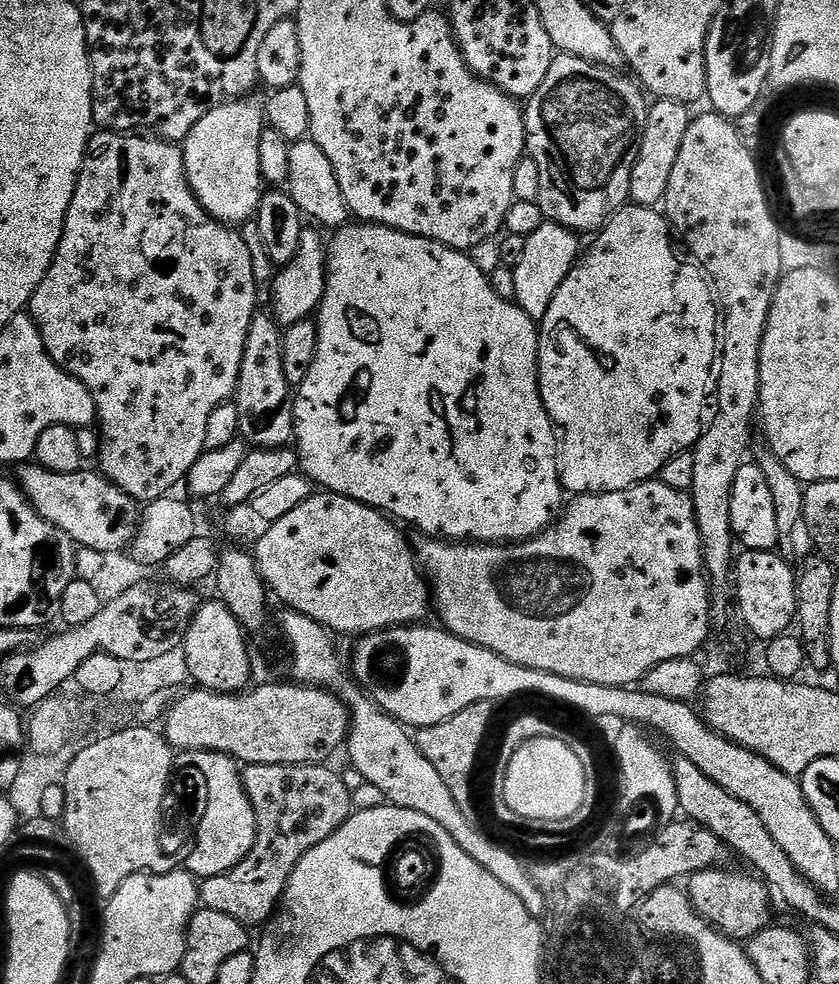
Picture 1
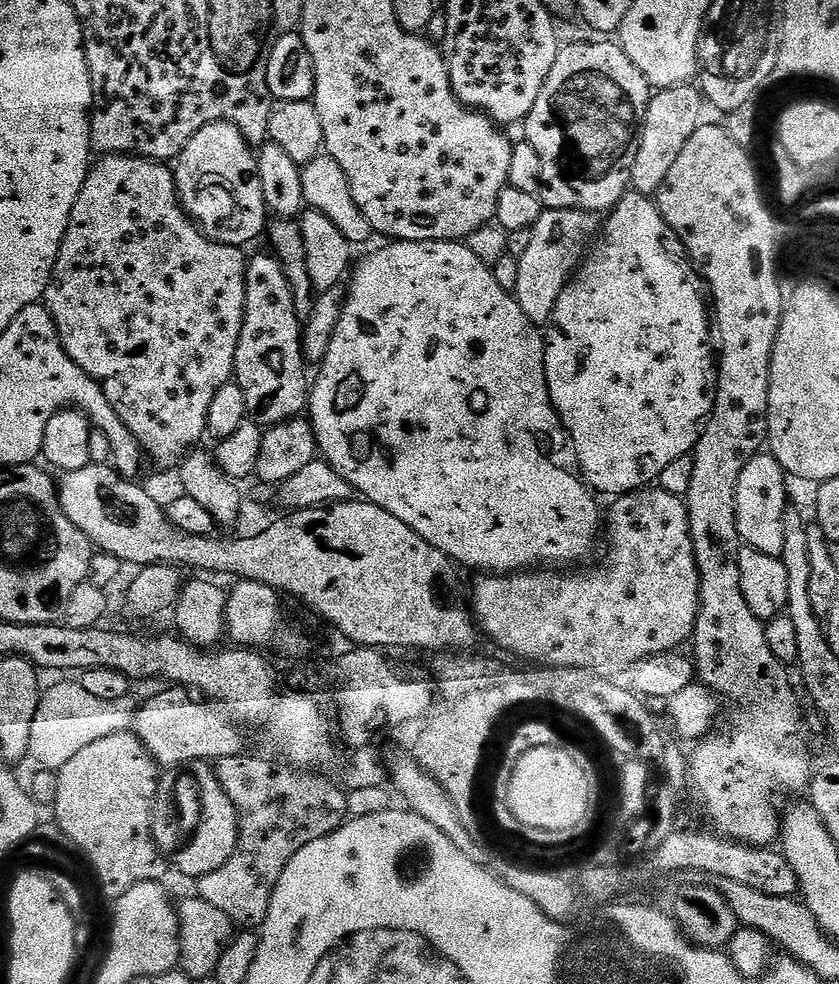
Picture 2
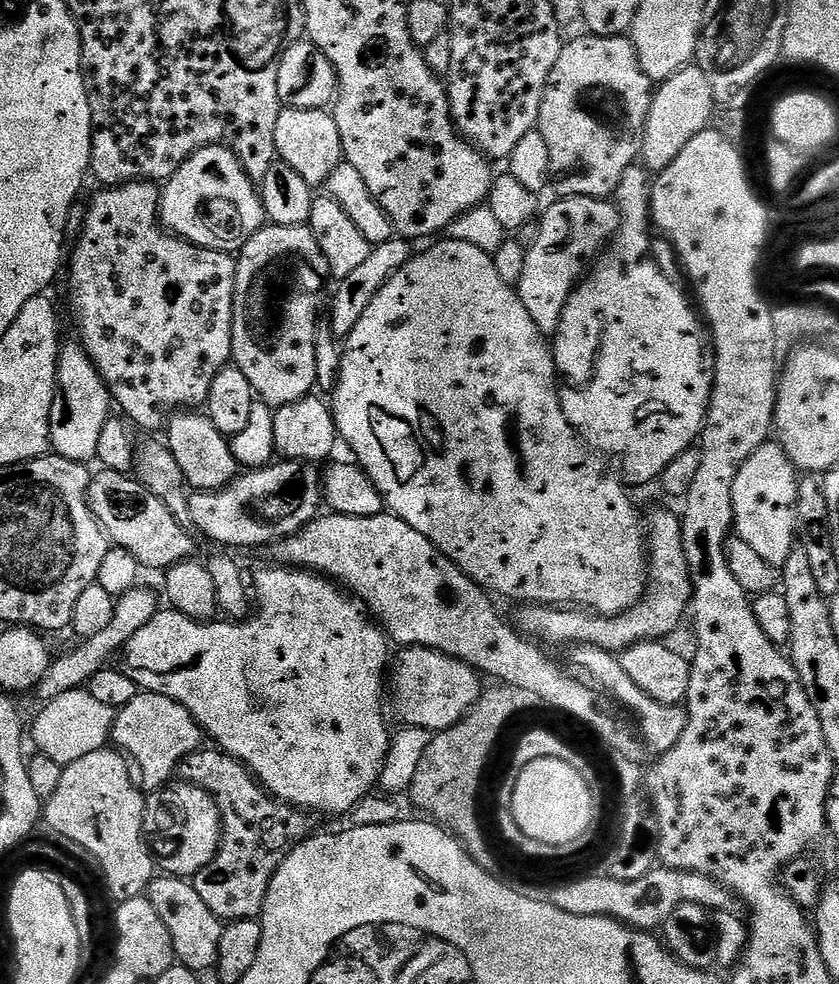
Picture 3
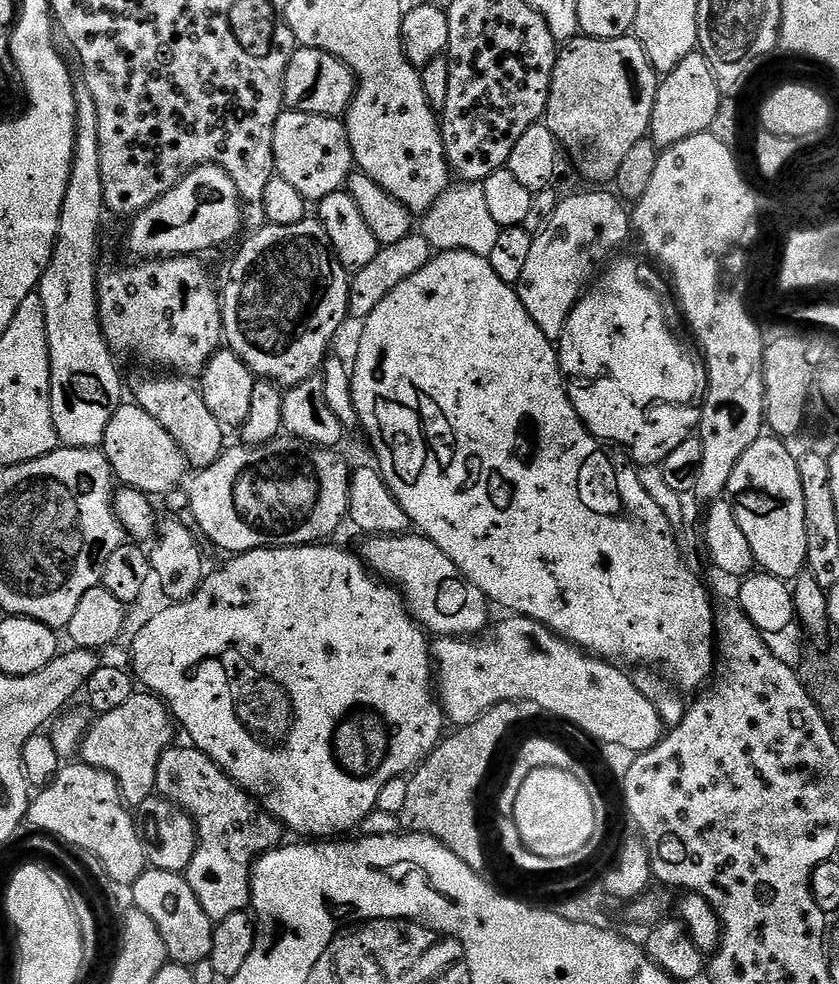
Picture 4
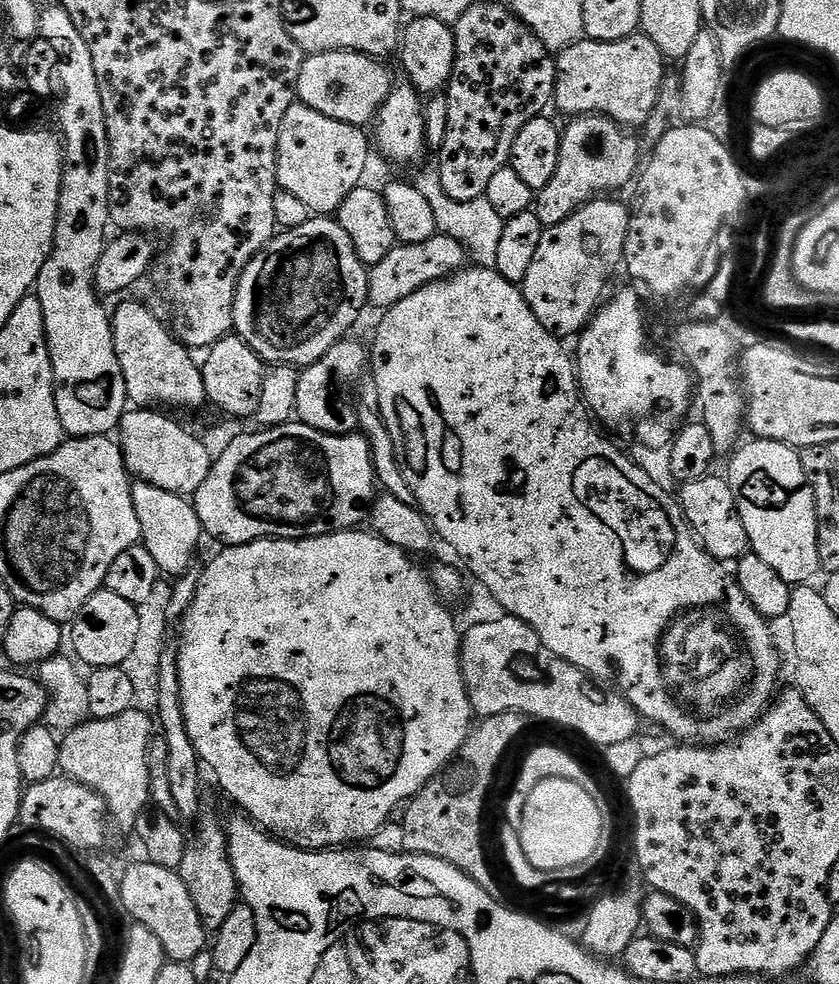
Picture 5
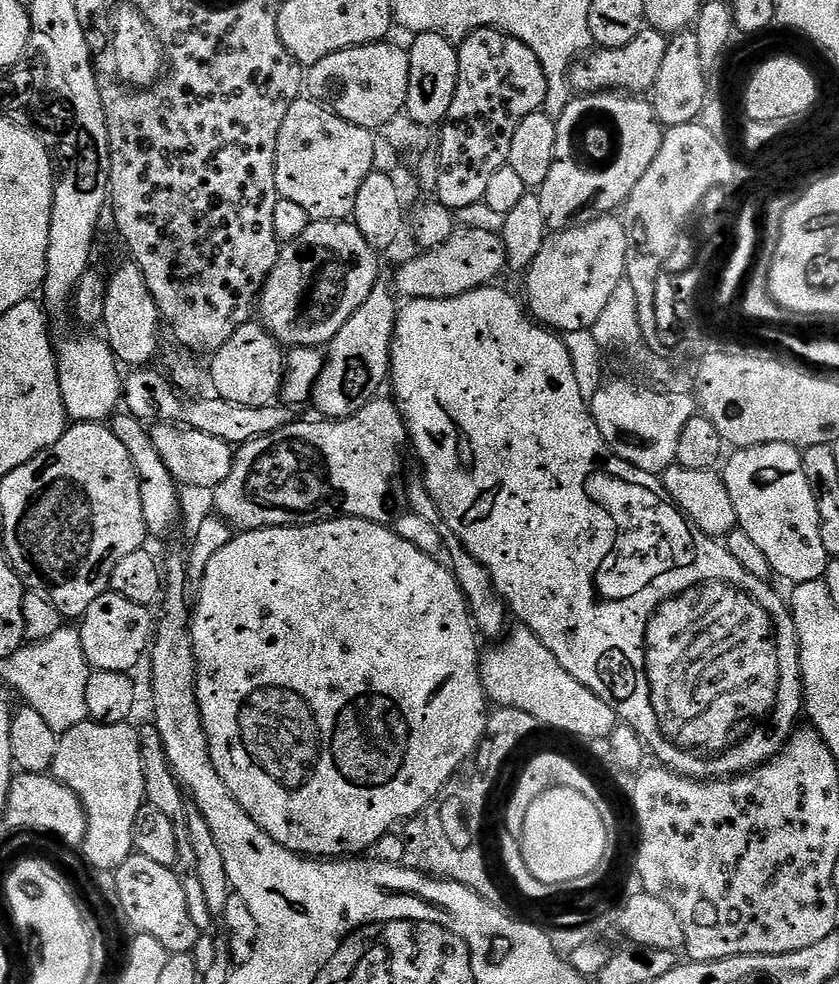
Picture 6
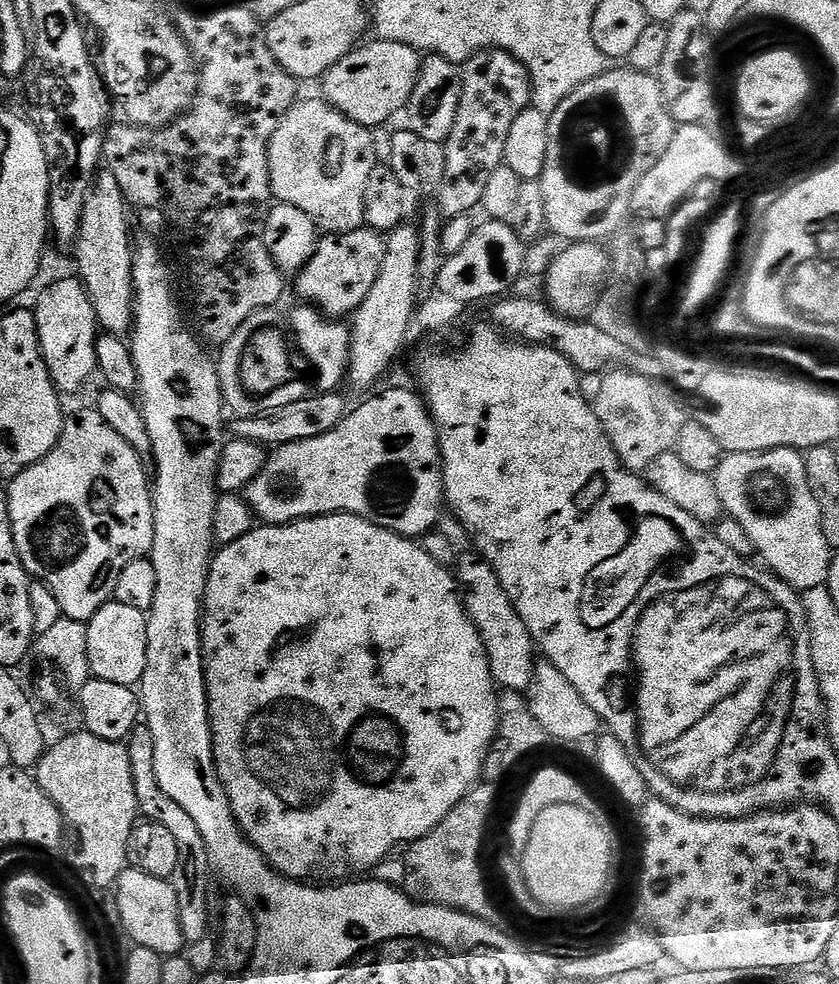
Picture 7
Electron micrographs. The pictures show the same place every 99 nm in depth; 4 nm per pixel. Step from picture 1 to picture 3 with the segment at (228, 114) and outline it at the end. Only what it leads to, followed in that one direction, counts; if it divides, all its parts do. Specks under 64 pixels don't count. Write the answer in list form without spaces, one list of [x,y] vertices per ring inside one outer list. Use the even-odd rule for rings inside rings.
[[[211,144],[209,148],[199,148],[163,185],[160,222],[173,236],[180,236],[206,250],[236,254],[246,246],[246,242],[250,242],[250,238],[254,238],[254,234],[258,234],[260,228],[265,227],[266,217],[257,185],[248,177],[239,158],[223,144]]]

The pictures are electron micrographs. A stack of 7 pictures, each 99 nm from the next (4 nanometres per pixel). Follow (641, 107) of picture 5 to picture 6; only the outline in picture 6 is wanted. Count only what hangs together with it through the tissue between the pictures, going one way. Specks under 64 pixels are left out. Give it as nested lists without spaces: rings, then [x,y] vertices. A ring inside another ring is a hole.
[[[645,27],[643,32],[637,34],[630,42],[626,42],[626,46],[589,51],[583,59],[572,65],[571,87],[580,94],[607,92],[609,90],[619,90],[629,94],[651,93],[654,82],[658,78],[658,70],[662,70],[662,58],[666,54],[668,41],[669,37],[665,33],[659,32],[656,28]]]

